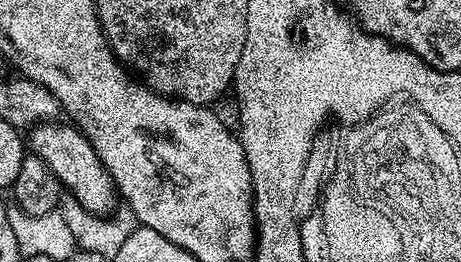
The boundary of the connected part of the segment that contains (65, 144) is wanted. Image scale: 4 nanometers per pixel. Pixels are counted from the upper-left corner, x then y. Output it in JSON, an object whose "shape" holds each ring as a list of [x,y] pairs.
{"shape":[[[61,122],[37,124],[26,136],[31,155],[42,158],[60,180],[61,185],[92,215],[110,217],[118,208],[118,193],[112,175],[98,158],[94,146],[75,126]]]}

